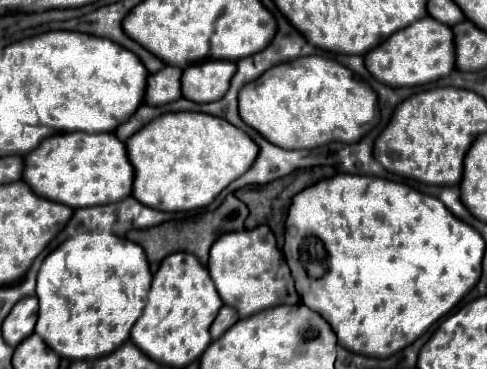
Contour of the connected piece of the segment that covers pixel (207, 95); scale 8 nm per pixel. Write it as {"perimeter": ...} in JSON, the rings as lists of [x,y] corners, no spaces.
{"perimeter":[[[203,61],[191,65],[181,77],[181,95],[195,103],[219,101],[235,73],[233,61]]]}

